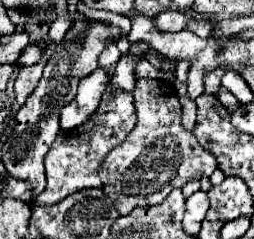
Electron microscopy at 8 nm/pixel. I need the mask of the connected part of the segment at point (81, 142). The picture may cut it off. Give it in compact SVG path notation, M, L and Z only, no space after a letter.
M109 43L101 57L101 67L109 73L109 83L101 97L101 103L99 103L97 111L93 113L93 117L85 125L81 125L73 131L67 131L67 133L59 133L57 141L53 141L53 145L45 157L47 187L39 197L35 197L37 205L55 205L57 201L63 201L67 195L77 193L81 189L101 187L99 169L101 169L107 153L113 147L117 147L119 143L123 143L125 137L129 135L129 131L135 127L137 115L135 115L135 105L133 105L133 93L115 89L111 85L111 77L115 75L119 57L121 57L121 53L119 53L117 45Z

